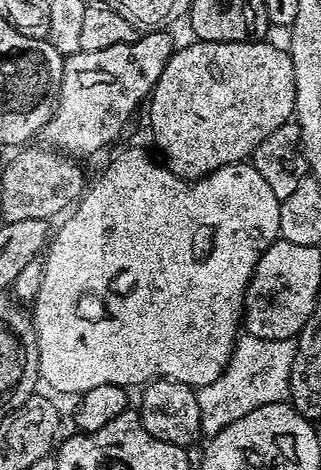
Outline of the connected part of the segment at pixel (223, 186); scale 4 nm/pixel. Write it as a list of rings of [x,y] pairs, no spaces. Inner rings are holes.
[[[137,147],[131,148],[130,151],[119,152],[106,165],[105,172],[94,183],[92,180],[88,184],[85,194],[60,220],[61,228],[52,232],[43,255],[45,268],[41,271],[41,280],[37,283],[37,296],[33,299],[33,307],[31,306],[33,327],[37,330],[39,345],[40,378],[44,386],[46,383],[47,386],[54,387],[65,395],[73,395],[72,397],[80,397],[87,389],[96,389],[99,385],[119,385],[126,389],[134,389],[133,387],[137,386],[140,388],[153,379],[177,379],[180,383],[198,389],[211,385],[224,373],[232,360],[239,338],[239,328],[243,323],[245,290],[251,281],[259,257],[272,243],[277,242],[281,233],[279,229],[281,200],[275,197],[270,186],[263,181],[263,177],[249,161],[223,165],[201,179],[190,181],[171,173],[168,167],[159,165],[158,160],[154,159]]]

